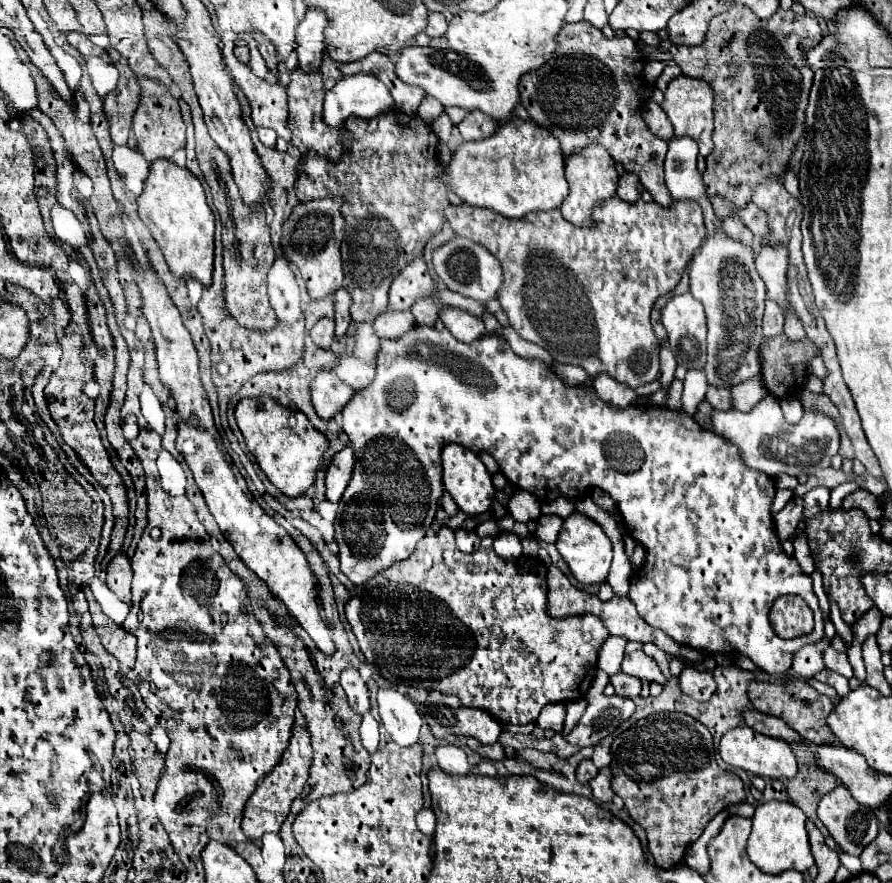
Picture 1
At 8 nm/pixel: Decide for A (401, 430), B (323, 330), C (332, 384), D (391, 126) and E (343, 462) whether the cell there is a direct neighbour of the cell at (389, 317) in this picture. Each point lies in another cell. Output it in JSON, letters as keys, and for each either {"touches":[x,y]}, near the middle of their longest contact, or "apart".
{"A":{"touches":[402,335]},"B":"apart","C":"apart","D":{"touches":[378,315]},"E":"apart"}

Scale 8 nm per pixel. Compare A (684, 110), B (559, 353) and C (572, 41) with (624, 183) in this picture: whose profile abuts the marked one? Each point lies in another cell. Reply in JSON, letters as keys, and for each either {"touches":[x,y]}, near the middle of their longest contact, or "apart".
{"A":"apart","B":{"touches":[625,199]},"C":{"touches":[638,177]}}

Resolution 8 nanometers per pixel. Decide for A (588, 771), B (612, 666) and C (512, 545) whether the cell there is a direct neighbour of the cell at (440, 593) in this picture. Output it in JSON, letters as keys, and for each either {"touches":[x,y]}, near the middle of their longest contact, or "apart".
{"A":"apart","B":{"touches":[599,651]},"C":{"touches":[502,557]}}

